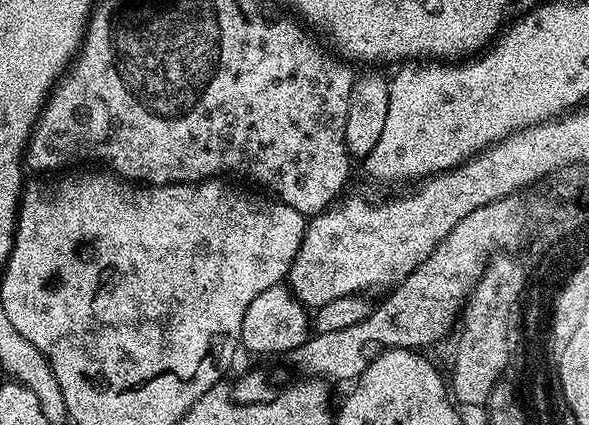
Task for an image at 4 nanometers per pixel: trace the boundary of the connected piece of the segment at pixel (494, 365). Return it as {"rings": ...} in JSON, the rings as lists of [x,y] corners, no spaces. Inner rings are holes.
{"rings":[[[499,258],[471,290],[471,296],[461,312],[459,340],[455,343],[455,360],[451,363],[451,379],[449,375],[449,391],[456,404],[464,407],[470,402],[483,399],[491,386],[491,380],[503,367],[507,356],[505,329],[508,328],[509,313],[516,304],[521,283],[520,268],[511,260]]]}

